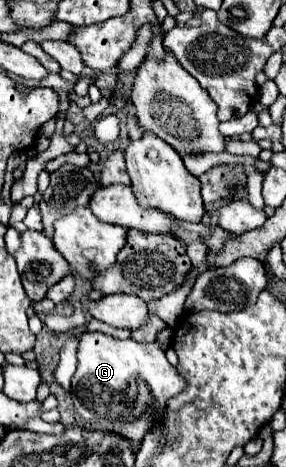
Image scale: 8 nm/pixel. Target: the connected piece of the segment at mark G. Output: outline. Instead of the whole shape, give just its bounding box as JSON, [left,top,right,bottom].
[70,333,188,451]

